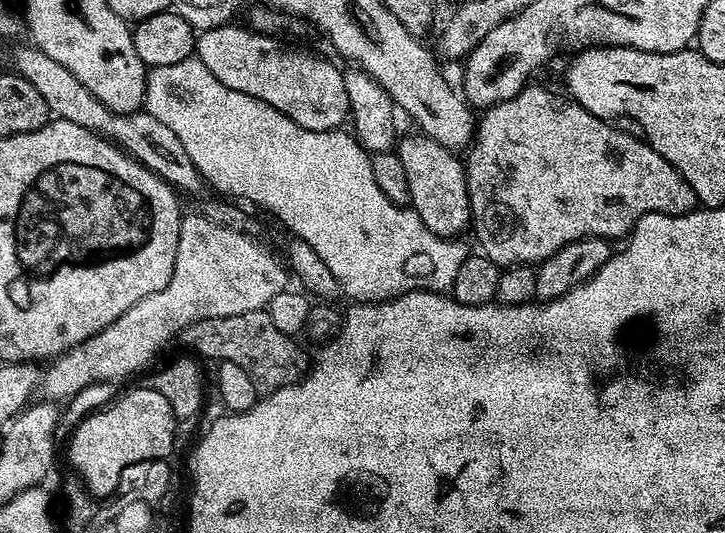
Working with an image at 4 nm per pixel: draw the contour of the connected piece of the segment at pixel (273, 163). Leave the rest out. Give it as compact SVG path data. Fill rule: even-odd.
M199 58L151 69L144 108L178 134L201 179L212 183L220 191L217 193L240 202L249 200L273 212L293 232L293 237L302 238L312 246L339 282L343 295L348 295L352 302L375 305L382 300L393 300L404 292L447 293L462 262L470 255L470 248L463 244L463 239L435 236L411 207L395 204L382 194L381 187L374 182L372 157L351 131L306 130L286 118L286 114L274 110L274 106L250 94L242 94L242 90L222 86Z

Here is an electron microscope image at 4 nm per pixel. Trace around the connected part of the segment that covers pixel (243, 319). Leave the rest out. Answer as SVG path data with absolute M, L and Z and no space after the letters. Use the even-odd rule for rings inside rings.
M264 310L194 322L182 336L198 351L213 352L217 361L229 360L242 366L242 370L250 374L250 382L254 382L260 394L277 392L279 388L297 384L304 379L310 367L310 360L304 357L300 349L299 339L278 330Z

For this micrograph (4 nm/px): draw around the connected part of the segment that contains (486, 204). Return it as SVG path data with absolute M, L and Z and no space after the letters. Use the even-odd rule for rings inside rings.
M525 86L514 98L503 100L500 104L483 109L476 126L474 139L466 152L468 160L466 156L464 173L468 179L468 197L472 211L470 228L473 233L476 231L476 240L480 243L479 251L488 256L490 262L500 265L501 269L510 268L513 264L536 266L541 260L550 258L550 254L562 250L562 246L575 240L584 240L587 236L600 236L604 240L619 241L621 238L627 237L633 226L651 212L665 212L671 216L681 216L697 207L698 201L690 182L686 182L682 178L682 174L678 174L678 170L674 170L674 166L670 166L670 162L666 162L666 158L662 158L662 154L654 151L648 145L647 139L641 138L639 135L631 136L630 133L623 132L620 128L611 128L608 125L611 123L607 119L590 114L581 104L571 98L565 98L563 95L561 95L562 97L555 96L548 88L532 87Z

